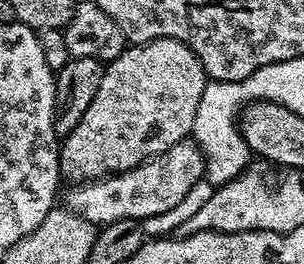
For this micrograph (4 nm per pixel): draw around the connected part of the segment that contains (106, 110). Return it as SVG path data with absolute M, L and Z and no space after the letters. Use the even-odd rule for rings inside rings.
M175 39L127 46L120 57L105 64L92 105L61 140L58 169L63 180L85 185L108 175L121 175L163 155L193 132L196 108L208 76L196 53Z

